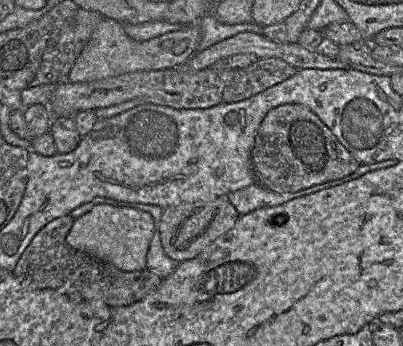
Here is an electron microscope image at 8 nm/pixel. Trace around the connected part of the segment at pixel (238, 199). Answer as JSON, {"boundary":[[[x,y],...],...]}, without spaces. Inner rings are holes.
{"boundary":[[[256,182],[229,193],[227,199],[241,216],[258,208],[281,205],[295,198],[305,196],[305,194],[307,194],[307,189],[295,193],[274,193]]]}

